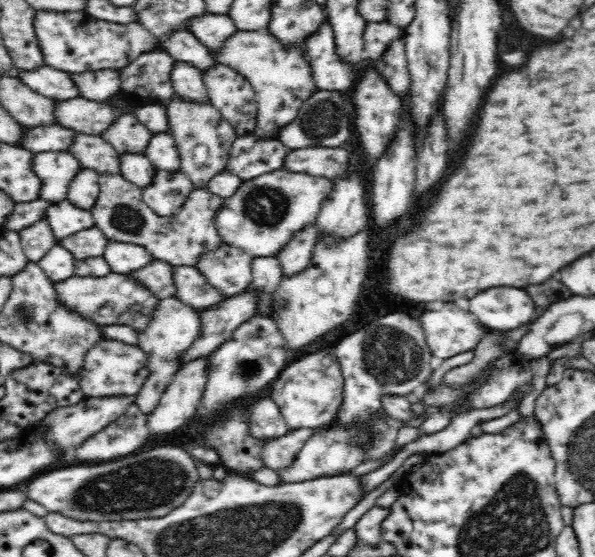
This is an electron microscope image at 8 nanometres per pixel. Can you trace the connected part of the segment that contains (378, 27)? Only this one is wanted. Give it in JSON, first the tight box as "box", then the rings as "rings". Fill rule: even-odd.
{"box":[363,22,403,60],"rings":[[[368,22],[363,33],[365,57],[377,60],[390,42],[403,35],[403,27],[390,22]]]}

